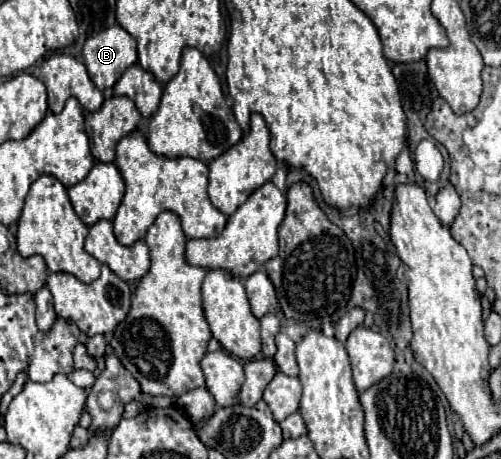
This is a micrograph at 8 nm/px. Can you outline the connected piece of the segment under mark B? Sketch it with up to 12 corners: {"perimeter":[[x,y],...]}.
{"perimeter":[[119,25],[89,37],[83,63],[109,91],[137,63],[137,43]]}

